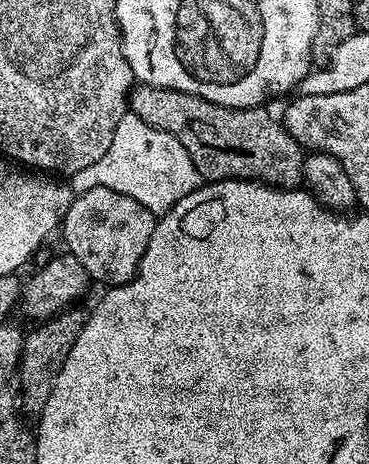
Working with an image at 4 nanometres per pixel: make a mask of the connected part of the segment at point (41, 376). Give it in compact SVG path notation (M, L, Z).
M69 306L67 311L53 315L43 320L33 331L29 330L24 336L24 348L20 354L20 406L32 417L39 416L44 410L46 401L50 401L50 393L54 389L54 381L74 345L78 341L78 333L84 328L85 312L79 311L79 306Z

